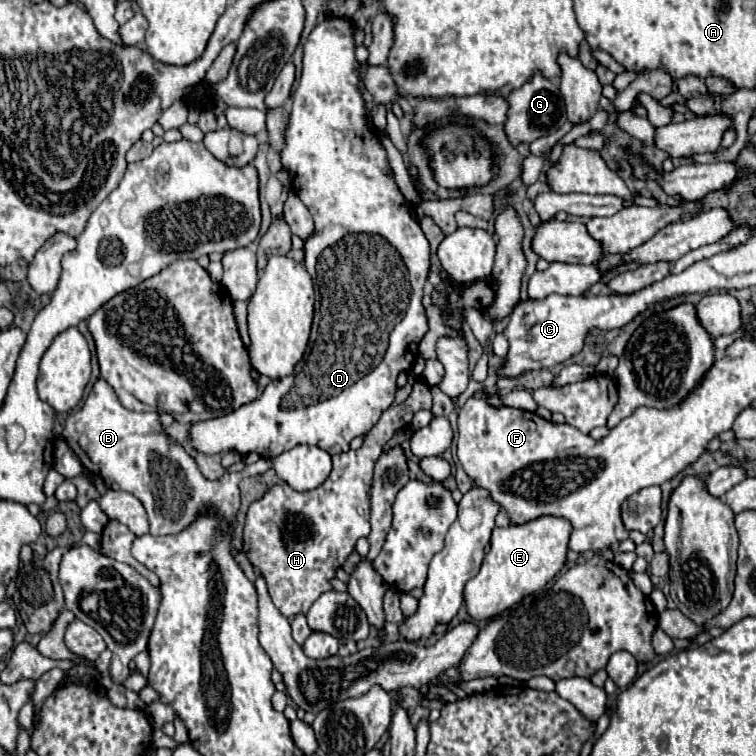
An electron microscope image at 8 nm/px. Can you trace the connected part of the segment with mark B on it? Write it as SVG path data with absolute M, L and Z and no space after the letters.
M99 378L83 408L71 412L63 438L71 450L79 456L81 464L103 478L105 486L111 490L125 490L137 496L149 516L151 534L173 534L181 528L187 528L193 522L197 512L203 512L215 506L225 522L231 522L239 510L239 488L237 482L247 474L265 472L271 466L271 460L261 458L257 464L245 468L239 474L223 474L223 480L209 482L201 476L195 460L179 444L171 444L157 422L157 412L133 412L119 404L115 390Z

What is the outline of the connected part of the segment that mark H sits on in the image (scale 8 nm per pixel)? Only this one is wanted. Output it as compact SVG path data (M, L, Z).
M423 380L415 382L415 392L407 402L383 412L381 420L367 432L365 444L359 450L333 456L333 470L321 486L297 492L285 482L275 484L261 500L251 504L245 520L243 552L267 578L273 604L287 620L293 620L297 614L307 614L311 604L323 592L333 590L331 580L355 550L355 542L369 536L373 466L393 434L407 426L403 418L423 408L417 398L421 384Z

